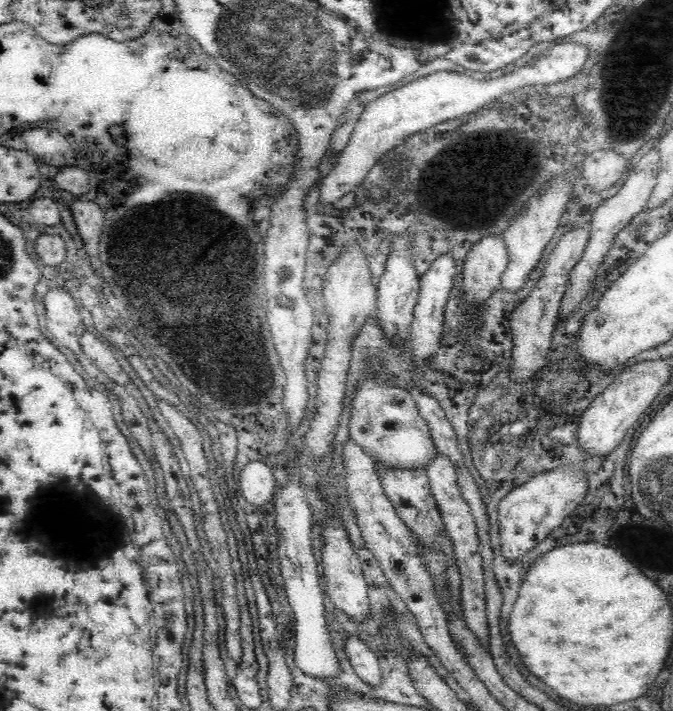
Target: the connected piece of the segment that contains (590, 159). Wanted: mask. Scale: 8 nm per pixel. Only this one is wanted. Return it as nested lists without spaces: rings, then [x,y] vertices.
[[[612,148],[599,149],[583,158],[583,167],[580,172],[586,179],[586,186],[592,187],[595,193],[611,187],[620,180],[631,164]]]

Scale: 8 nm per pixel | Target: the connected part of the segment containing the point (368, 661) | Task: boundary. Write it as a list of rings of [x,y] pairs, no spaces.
[[[358,637],[345,639],[344,651],[346,656],[362,682],[372,688],[380,686],[382,671],[377,656]]]

